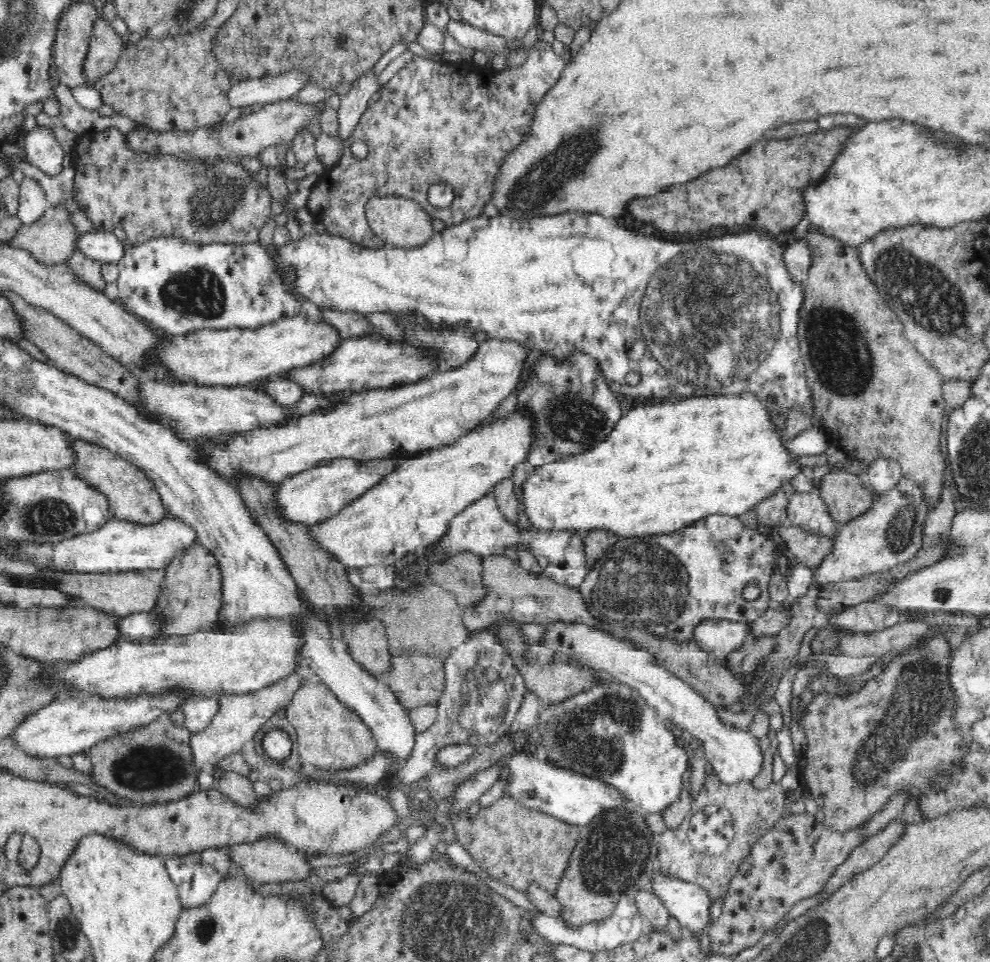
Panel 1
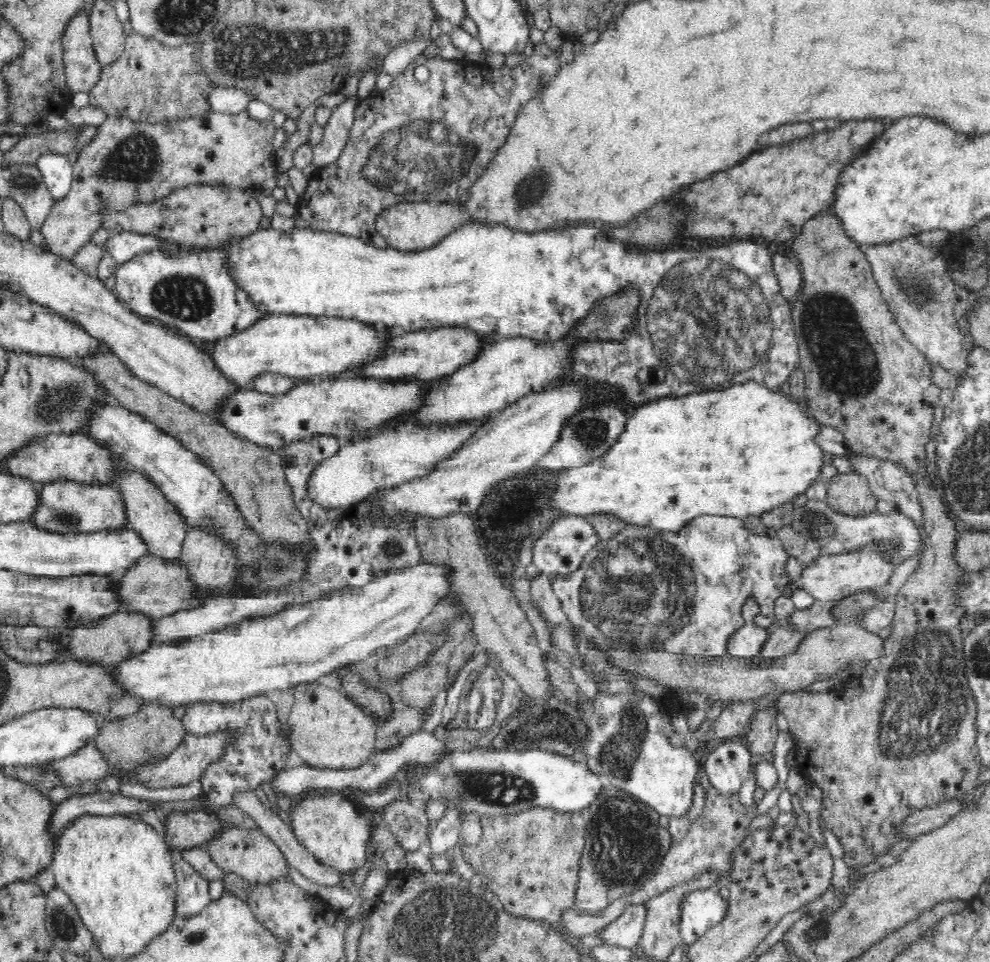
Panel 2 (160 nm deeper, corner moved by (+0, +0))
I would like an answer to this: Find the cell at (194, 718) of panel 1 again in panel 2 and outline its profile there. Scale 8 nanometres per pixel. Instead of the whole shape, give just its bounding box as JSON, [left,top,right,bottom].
[182,696,292,807]

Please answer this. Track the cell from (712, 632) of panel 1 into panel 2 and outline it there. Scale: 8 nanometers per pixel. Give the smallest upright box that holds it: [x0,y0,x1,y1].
[725,624,769,658]

